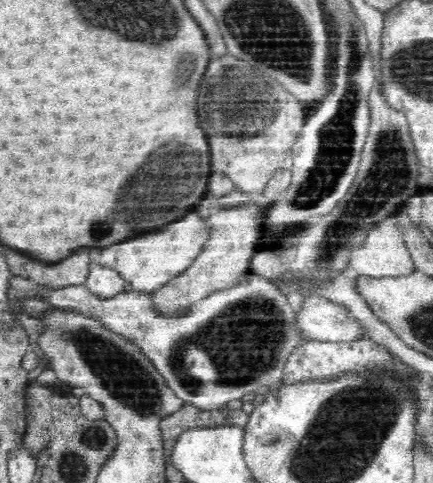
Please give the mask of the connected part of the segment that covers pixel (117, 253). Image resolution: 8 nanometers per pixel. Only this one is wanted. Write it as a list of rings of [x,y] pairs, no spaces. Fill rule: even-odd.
[[[190,212],[186,220],[177,220],[176,224],[168,224],[161,231],[152,232],[150,236],[138,236],[136,240],[121,241],[102,249],[95,264],[118,271],[135,291],[153,293],[182,274],[194,262],[208,240],[208,235],[209,228],[205,220],[198,216],[198,212]]]

